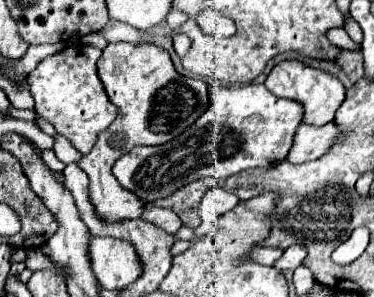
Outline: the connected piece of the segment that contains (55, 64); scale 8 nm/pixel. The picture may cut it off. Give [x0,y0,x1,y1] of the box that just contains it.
[29,45,117,155]

